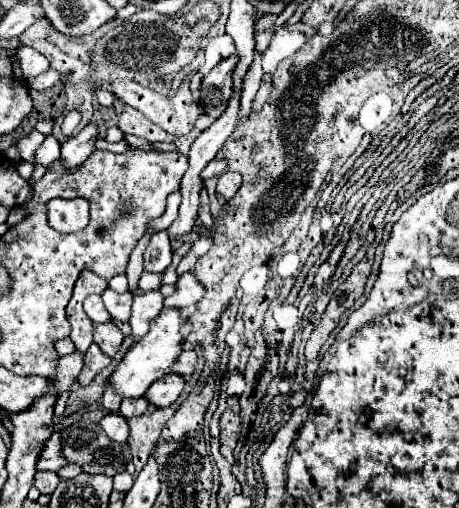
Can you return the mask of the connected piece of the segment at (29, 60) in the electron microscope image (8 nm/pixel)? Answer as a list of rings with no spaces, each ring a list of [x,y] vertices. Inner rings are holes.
[[[21,46],[19,52],[17,52],[17,60],[19,60],[19,66],[21,66],[21,72],[23,76],[29,80],[29,78],[35,78],[43,72],[49,70],[49,60],[39,54],[37,50],[29,48],[29,46]]]

